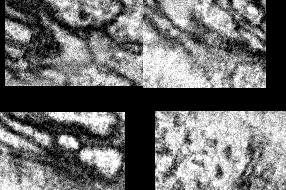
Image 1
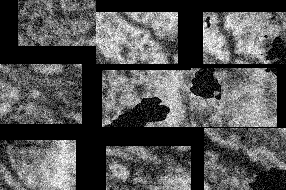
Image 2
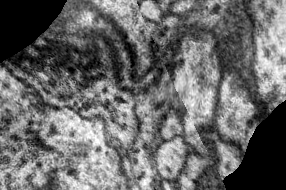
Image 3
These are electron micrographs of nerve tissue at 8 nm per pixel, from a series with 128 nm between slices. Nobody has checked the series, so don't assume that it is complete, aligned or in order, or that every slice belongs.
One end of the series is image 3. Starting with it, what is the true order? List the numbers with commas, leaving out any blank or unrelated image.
3, 1, 2

